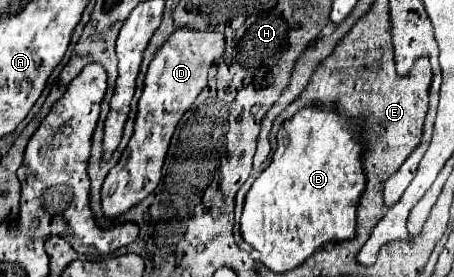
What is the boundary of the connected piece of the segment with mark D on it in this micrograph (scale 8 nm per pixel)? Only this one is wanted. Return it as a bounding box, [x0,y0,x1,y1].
[100,26,224,218]

